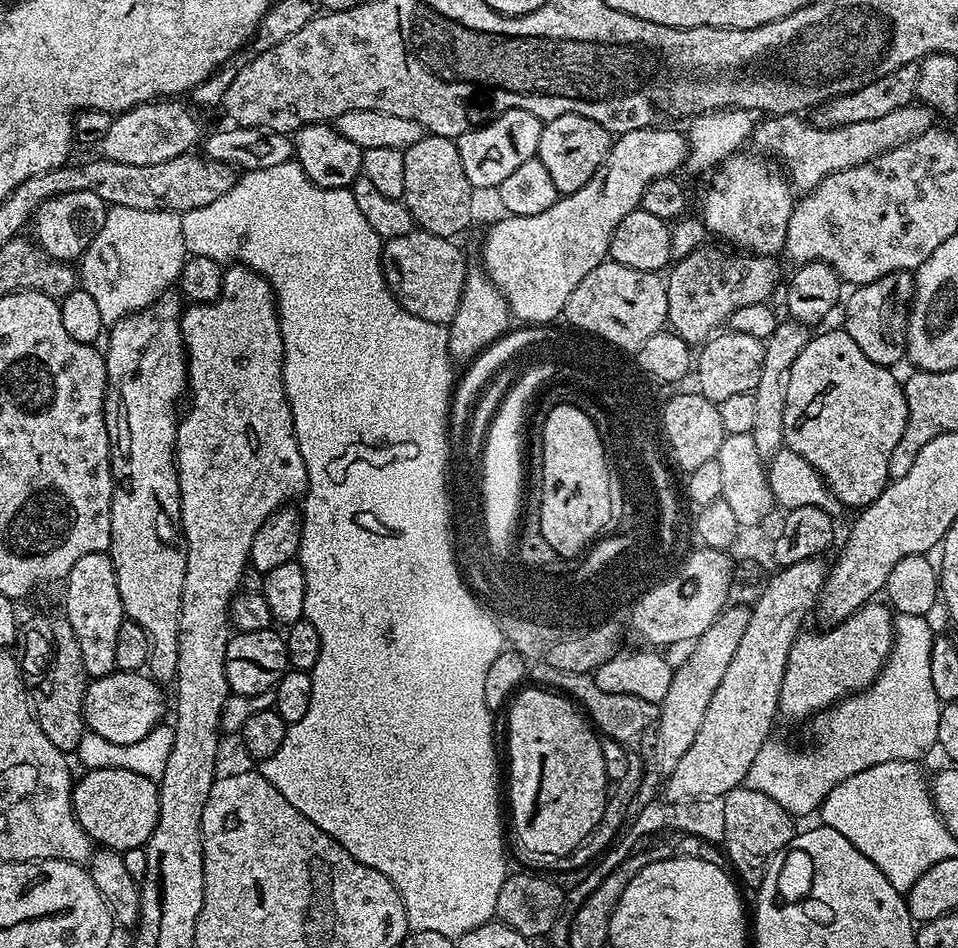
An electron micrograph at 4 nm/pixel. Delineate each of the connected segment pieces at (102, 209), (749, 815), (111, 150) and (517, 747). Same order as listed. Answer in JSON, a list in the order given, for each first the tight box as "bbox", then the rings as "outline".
[{"bbox":[30,190,108,262],"outline":[[[90,190],[63,192],[61,196],[50,196],[33,211],[30,221],[31,239],[47,256],[54,260],[76,262],[83,257],[96,232],[102,230],[102,222],[106,222],[108,208],[98,194]]]},{"bbox":[722,786,794,890],"outline":[[[747,786],[732,788],[724,793],[722,799],[726,806],[726,830],[722,848],[727,863],[736,867],[735,875],[741,881],[744,879],[752,890],[759,889],[764,880],[764,868],[772,857],[781,855],[785,851],[783,848],[787,849],[792,843],[794,817],[785,808],[778,806],[774,798],[766,798],[766,794]]]},{"bbox":[98,102,202,166],"outline":[[[149,102],[140,104],[136,108],[129,108],[127,112],[121,112],[115,117],[106,130],[106,138],[98,146],[98,152],[105,160],[113,160],[119,164],[129,164],[130,166],[154,166],[154,162],[170,162],[170,158],[191,153],[192,148],[201,143],[202,131],[200,132],[200,120],[184,104],[180,102]]]},{"bbox":[506,688,610,858],"outline":[[[527,688],[515,693],[507,709],[506,800],[512,803],[510,824],[516,827],[516,836],[526,851],[549,858],[567,856],[598,826],[604,808],[608,805],[610,781],[606,766],[602,763],[601,737],[571,699],[555,691]]]}]

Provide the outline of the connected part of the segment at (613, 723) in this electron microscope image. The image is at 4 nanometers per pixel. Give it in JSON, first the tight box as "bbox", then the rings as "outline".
{"bbox":[551,671,659,750],"outline":[[[553,671],[551,676],[553,682],[557,684],[555,687],[561,693],[571,697],[586,713],[587,719],[604,736],[614,738],[614,742],[623,744],[629,750],[635,749],[642,742],[642,734],[646,734],[646,730],[653,727],[659,721],[659,703],[646,702],[646,698],[638,698],[634,694],[626,694],[625,692],[622,694],[610,694],[610,690],[602,690],[602,686],[598,686],[598,682],[587,671]]]}

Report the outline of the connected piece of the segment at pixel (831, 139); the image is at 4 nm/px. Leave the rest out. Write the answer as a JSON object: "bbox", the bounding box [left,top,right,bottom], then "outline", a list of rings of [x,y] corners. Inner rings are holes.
{"bbox":[754,103,934,190],"outline":[[[915,103],[886,114],[886,118],[878,118],[874,122],[844,124],[840,128],[818,128],[811,122],[803,124],[800,119],[801,117],[796,114],[773,115],[765,119],[768,120],[765,124],[764,121],[757,123],[754,133],[754,144],[761,148],[759,151],[769,152],[769,154],[764,153],[769,157],[777,156],[786,172],[788,167],[787,175],[790,177],[791,187],[796,190],[815,188],[822,178],[840,172],[844,168],[863,164],[873,156],[879,156],[883,151],[904,144],[918,133],[933,127],[934,124],[933,113]]]}

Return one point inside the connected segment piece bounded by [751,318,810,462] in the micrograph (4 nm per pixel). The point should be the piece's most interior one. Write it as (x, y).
(789, 338)

